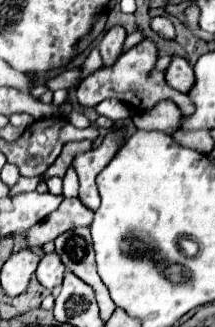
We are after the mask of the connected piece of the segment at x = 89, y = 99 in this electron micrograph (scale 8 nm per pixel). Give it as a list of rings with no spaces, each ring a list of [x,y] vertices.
[[[143,39],[135,47],[131,47],[127,53],[123,53],[113,67],[109,67],[109,69],[103,67],[97,73],[89,75],[77,89],[77,103],[81,107],[95,107],[103,99],[115,97],[115,99],[123,101],[125,105],[129,105],[131,109],[135,109],[137,113],[141,113],[141,111],[153,109],[163,99],[171,99],[185,117],[193,115],[193,111],[195,111],[193,101],[185,93],[177,93],[175,89],[171,89],[165,83],[165,71],[157,71],[155,63],[157,63],[157,45],[151,39]]]

